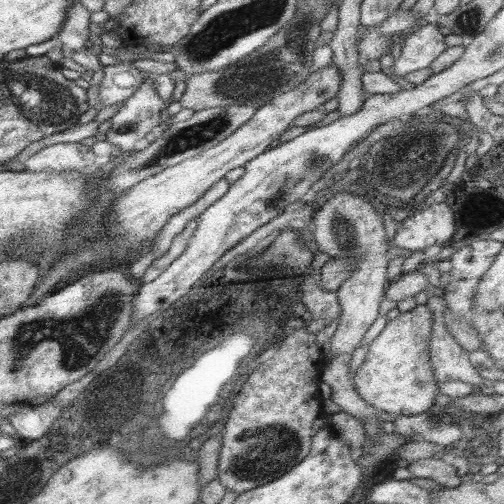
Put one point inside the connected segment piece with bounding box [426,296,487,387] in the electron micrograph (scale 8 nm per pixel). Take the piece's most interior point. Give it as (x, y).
(449, 361)

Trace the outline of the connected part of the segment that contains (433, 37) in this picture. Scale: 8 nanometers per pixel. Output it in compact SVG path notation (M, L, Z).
M437 24L422 25L404 38L401 53L392 64L395 77L429 66L448 47L437 27Z

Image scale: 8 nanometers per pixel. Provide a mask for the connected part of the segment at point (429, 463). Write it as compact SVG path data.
M423 458L410 462L407 466L410 477L429 478L441 487L455 488L461 484L460 471L451 467L447 459Z

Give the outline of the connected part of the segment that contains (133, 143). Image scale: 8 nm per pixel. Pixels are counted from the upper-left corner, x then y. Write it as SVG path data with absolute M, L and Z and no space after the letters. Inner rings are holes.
M154 72L146 74L145 81L109 119L110 127L104 132L105 140L115 144L120 152L134 151L147 132L157 131L163 100L154 93L152 75Z

